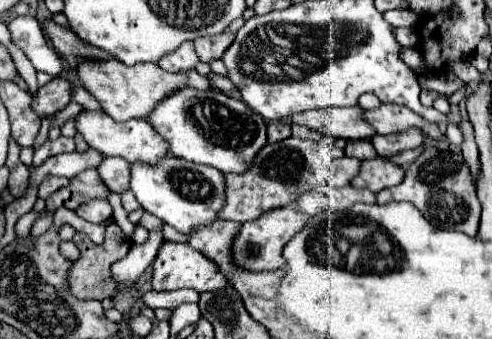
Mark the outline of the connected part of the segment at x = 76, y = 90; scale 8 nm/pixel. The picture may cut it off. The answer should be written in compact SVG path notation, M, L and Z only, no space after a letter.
M75 86L73 88L71 100L82 104L86 110L102 110L98 100L88 90L84 90L82 86Z

